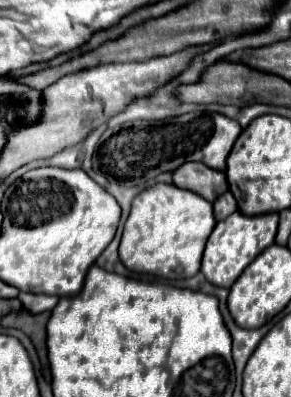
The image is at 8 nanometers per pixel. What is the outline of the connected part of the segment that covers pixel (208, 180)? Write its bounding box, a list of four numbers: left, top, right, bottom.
[173,162,229,202]

